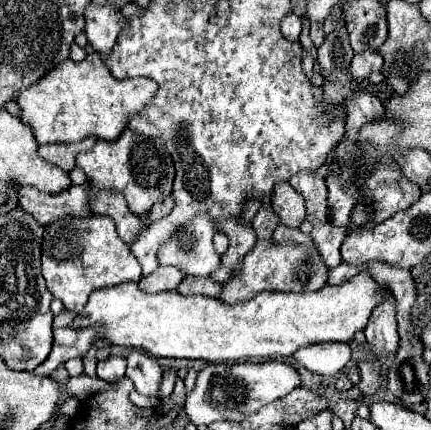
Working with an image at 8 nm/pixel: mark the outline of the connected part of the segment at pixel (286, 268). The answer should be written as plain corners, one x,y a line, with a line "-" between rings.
261,208
253,220
253,228
257,232
255,246
245,254
241,270
237,270
231,280
223,286
221,300
227,304
239,304
251,300
255,294
263,290
275,292
313,292
327,284
327,266
323,264
319,252
315,248
297,246
297,244
275,244
271,240
273,230
277,228
279,218
273,210

